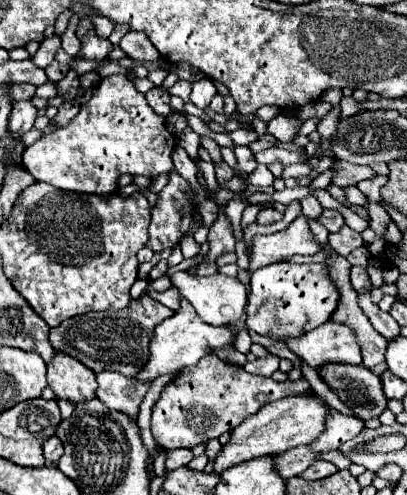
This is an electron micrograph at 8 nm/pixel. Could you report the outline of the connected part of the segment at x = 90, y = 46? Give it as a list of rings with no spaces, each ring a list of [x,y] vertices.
[[[83,17],[77,27],[77,37],[81,41],[81,49],[77,53],[77,59],[89,59],[89,61],[103,61],[107,59],[109,51],[113,49],[109,39],[101,39],[95,31],[95,25],[91,19]]]

